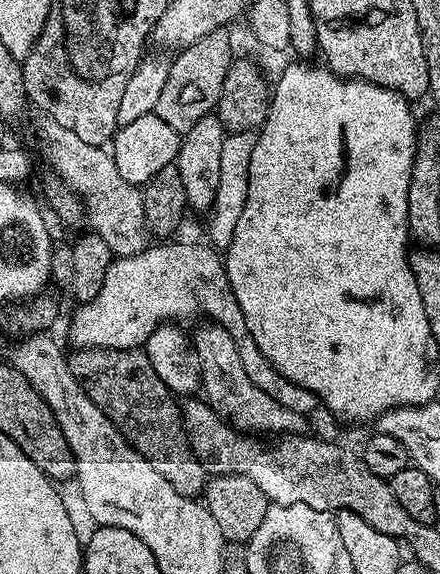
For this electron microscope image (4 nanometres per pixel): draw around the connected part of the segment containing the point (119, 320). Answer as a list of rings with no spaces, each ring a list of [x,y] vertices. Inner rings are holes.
[[[164,241],[161,247],[149,246],[141,255],[125,255],[113,258],[110,269],[106,269],[106,281],[102,281],[102,289],[98,289],[98,297],[81,302],[80,308],[72,315],[72,324],[68,327],[68,335],[72,338],[72,347],[105,347],[106,349],[118,349],[130,351],[140,349],[148,342],[148,338],[158,329],[163,321],[170,321],[176,311],[188,315],[192,311],[192,291],[200,291],[200,303],[204,306],[207,317],[213,324],[220,326],[237,343],[238,354],[242,359],[243,368],[251,381],[254,381],[259,389],[268,393],[270,397],[284,405],[291,412],[311,416],[315,407],[321,406],[320,398],[310,389],[302,389],[302,385],[294,385],[266,357],[262,357],[262,349],[254,345],[254,337],[250,337],[250,329],[246,329],[246,317],[242,317],[242,309],[238,305],[238,297],[234,297],[234,289],[230,289],[228,274],[224,268],[224,260],[221,252],[207,242],[201,243],[172,243],[176,241]]]

